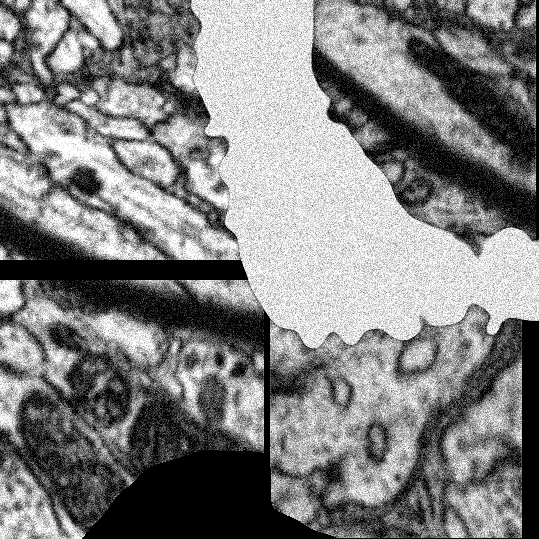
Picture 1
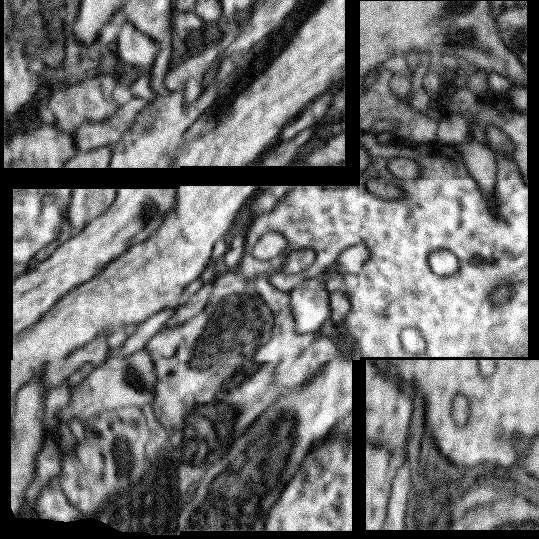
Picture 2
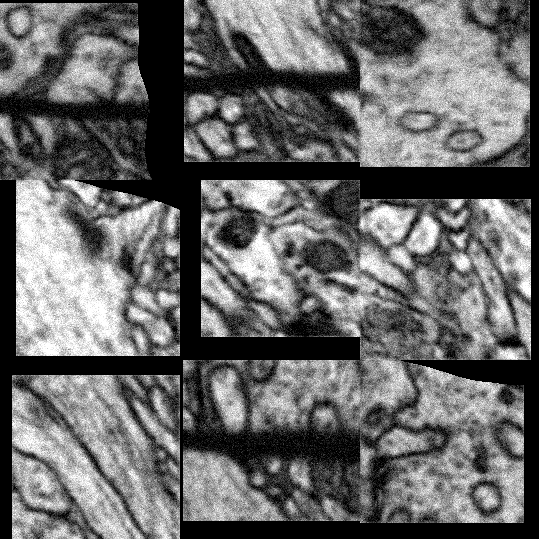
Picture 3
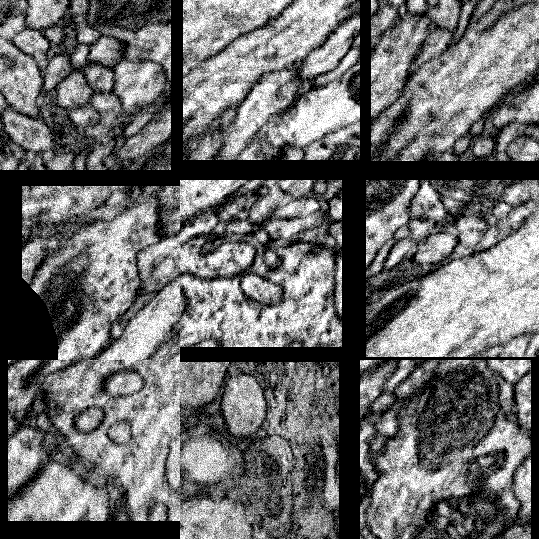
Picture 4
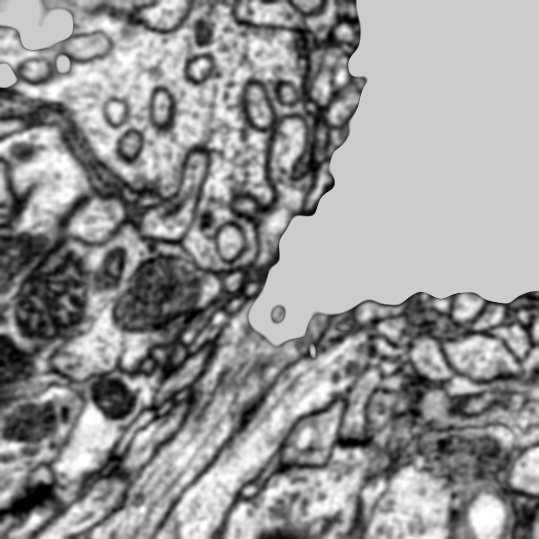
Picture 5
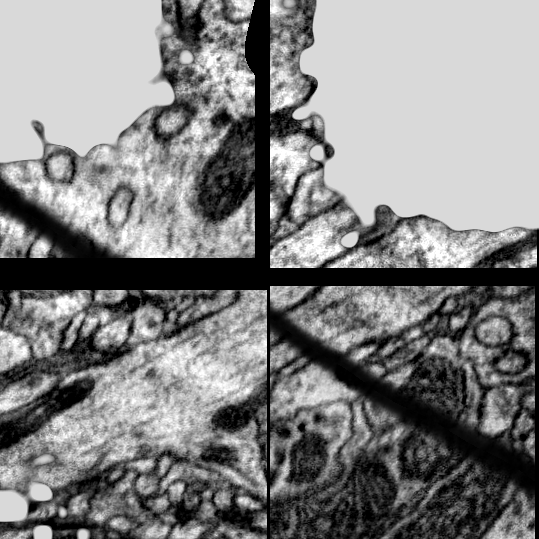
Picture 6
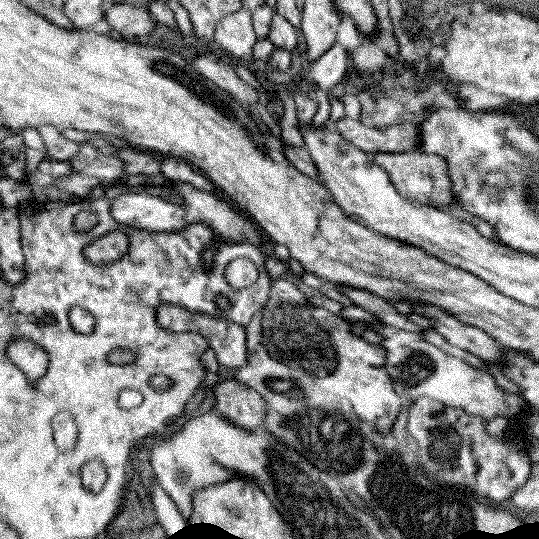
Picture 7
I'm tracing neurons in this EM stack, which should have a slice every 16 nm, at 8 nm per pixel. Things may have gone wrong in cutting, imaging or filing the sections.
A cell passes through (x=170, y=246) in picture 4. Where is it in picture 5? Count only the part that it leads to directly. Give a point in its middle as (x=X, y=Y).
(x=309, y=440)

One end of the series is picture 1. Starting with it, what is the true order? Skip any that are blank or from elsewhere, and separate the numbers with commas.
1, 2, 6, 3, 7, 5, 4

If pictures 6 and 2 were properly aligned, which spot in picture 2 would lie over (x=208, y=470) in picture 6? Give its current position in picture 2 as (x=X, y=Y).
(x=453, y=56)

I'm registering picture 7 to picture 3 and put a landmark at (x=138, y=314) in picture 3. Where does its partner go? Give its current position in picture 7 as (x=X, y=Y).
(x=49, y=135)

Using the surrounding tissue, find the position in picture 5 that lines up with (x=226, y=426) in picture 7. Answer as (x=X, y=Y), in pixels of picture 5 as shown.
(x=74, y=203)

